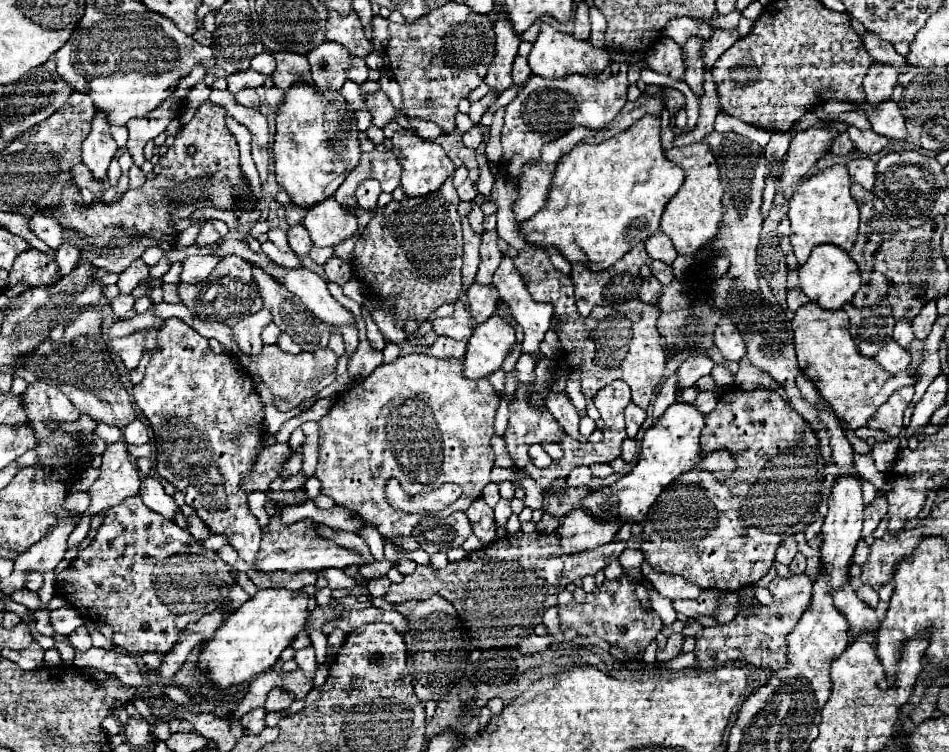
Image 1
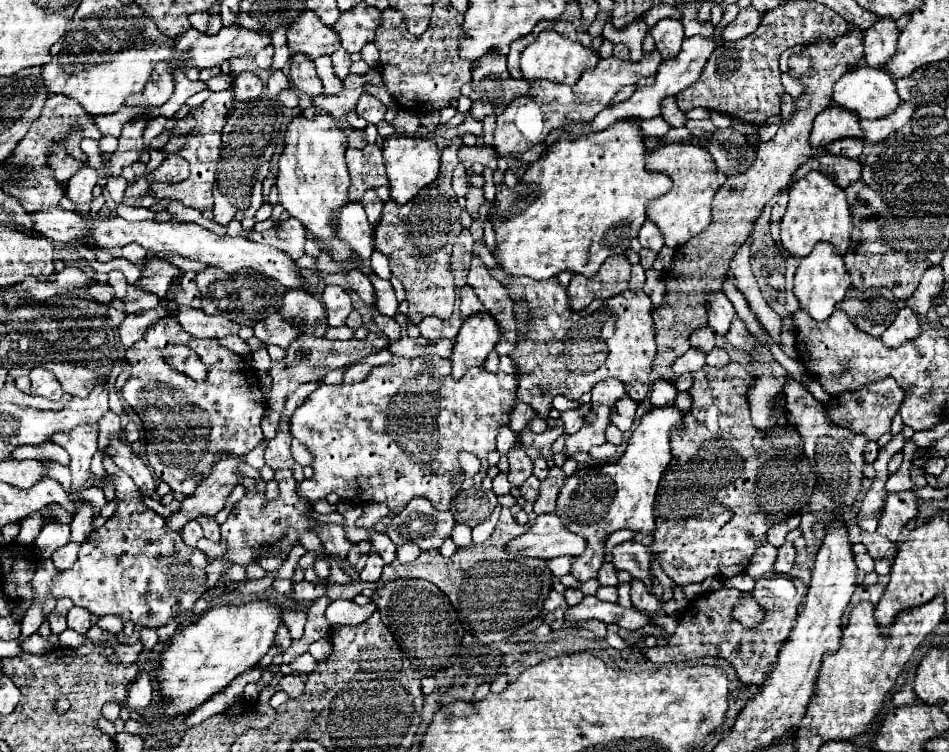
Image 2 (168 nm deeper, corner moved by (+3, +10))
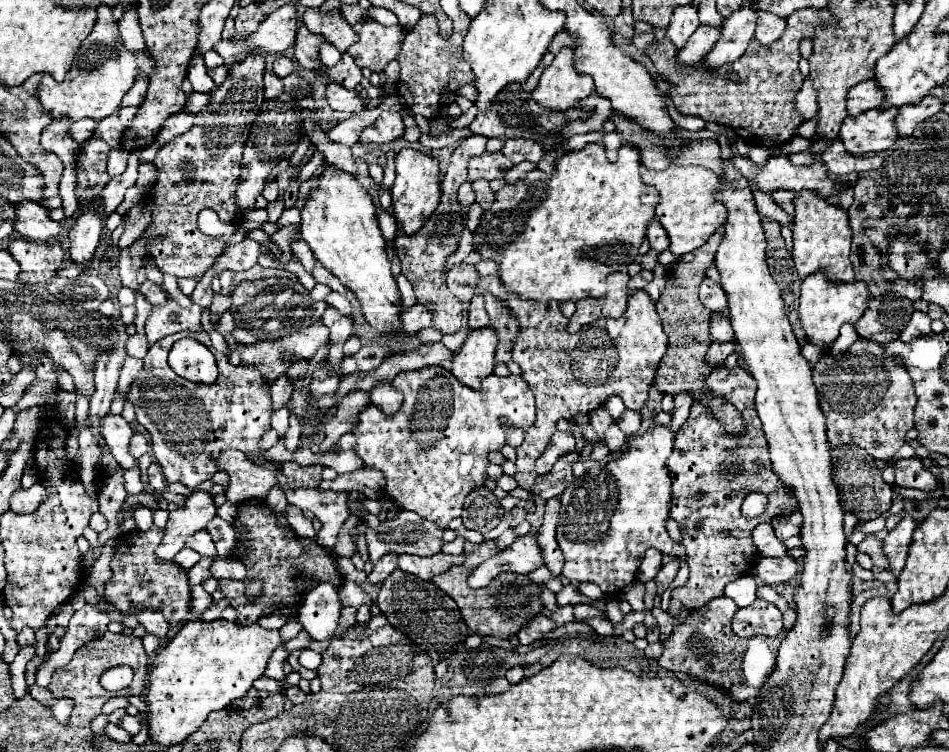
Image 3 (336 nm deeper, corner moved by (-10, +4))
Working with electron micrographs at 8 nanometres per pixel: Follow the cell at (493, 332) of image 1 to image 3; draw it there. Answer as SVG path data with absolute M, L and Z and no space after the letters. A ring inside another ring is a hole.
M490 328L472 330L462 348L452 358L452 374L468 388L478 390L480 380L494 370L498 336Z

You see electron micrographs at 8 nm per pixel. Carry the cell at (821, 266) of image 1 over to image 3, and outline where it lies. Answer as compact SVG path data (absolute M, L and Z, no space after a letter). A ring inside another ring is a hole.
M822 272L812 274L810 278L802 280L802 294L800 294L800 324L806 332L808 342L818 346L820 350L828 350L832 342L838 338L838 330L842 324L856 324L870 302L870 292L864 282L846 282L846 284L836 284L824 278Z

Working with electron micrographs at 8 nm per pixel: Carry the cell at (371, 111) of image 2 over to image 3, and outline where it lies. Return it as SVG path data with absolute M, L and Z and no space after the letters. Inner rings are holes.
M382 112L382 116L360 134L362 144L386 144L404 134L404 122L398 112Z

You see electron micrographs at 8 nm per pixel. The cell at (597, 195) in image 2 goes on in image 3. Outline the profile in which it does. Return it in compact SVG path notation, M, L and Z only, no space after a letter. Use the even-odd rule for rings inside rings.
M588 144L584 150L580 152L572 152L572 154L564 154L562 158L558 158L554 162L554 170L550 174L542 172L542 170L532 170L524 176L524 180L518 180L516 184L506 184L504 188L500 188L494 194L494 202L490 208L484 210L478 228L474 230L474 250L480 252L482 260L494 260L498 262L498 278L500 282L506 286L506 292L516 294L522 300L534 300L534 302L578 302L582 298L602 298L606 294L606 276L612 272L622 272L628 264L638 260L638 248L646 236L646 226L648 222L654 218L654 208L658 204L658 192L654 186L646 186L640 180L640 152L632 146L622 146L618 162L610 164L606 158L606 150L602 144Z

